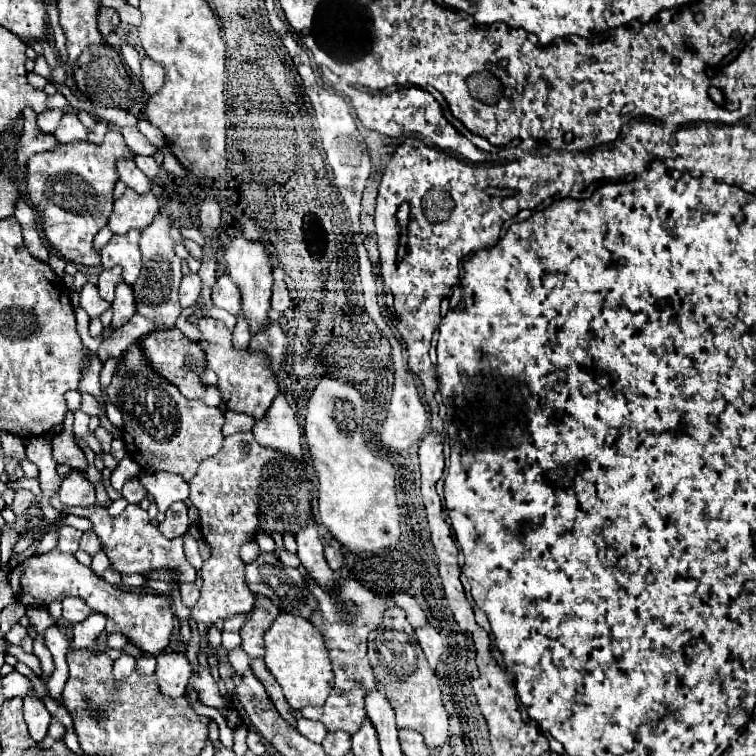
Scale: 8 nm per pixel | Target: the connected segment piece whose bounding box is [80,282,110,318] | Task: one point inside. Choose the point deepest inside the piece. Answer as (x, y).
(90, 300)

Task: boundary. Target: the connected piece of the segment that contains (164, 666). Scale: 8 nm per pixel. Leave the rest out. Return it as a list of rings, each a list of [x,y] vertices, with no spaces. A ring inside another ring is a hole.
[[[166,652],[160,654],[156,660],[158,660],[156,678],[158,678],[160,692],[170,698],[184,696],[188,678],[192,676],[192,666],[188,658],[178,652]]]

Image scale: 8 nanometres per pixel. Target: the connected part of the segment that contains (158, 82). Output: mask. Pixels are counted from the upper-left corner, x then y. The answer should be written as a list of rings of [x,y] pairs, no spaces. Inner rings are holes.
[[[148,56],[142,58],[142,82],[144,82],[148,96],[152,96],[160,90],[160,86],[164,84],[164,76],[166,76],[166,70],[162,66],[158,66]]]

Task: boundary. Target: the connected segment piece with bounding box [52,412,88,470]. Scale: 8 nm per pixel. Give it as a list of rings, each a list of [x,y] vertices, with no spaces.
[[[68,412],[66,420],[62,424],[64,426],[62,434],[52,440],[54,460],[56,460],[56,464],[66,464],[66,466],[70,466],[74,470],[88,470],[88,460],[86,460],[84,452],[80,450],[80,446],[74,442],[72,422],[74,422],[74,414]]]

